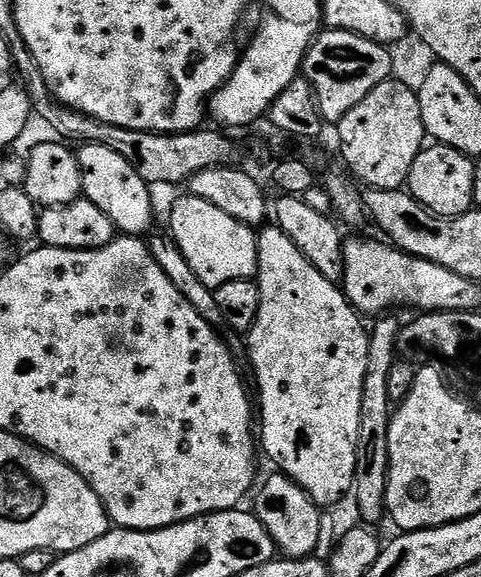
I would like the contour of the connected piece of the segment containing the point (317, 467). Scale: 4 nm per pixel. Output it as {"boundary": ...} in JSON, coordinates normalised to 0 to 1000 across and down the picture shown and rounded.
{"boundary":[[[576,392],[549,393],[536,404],[538,412],[538,475],[534,490],[543,510],[543,537],[534,537],[534,558],[524,565],[522,574],[511,577],[509,603],[522,608],[522,638],[530,643],[530,659],[538,664],[538,693],[534,686],[534,707],[547,712],[547,756],[543,749],[543,776],[555,782],[555,790],[568,802],[580,804],[578,816],[599,825],[617,842],[626,842],[642,856],[653,873],[678,877],[696,873],[713,858],[732,851],[738,837],[738,809],[742,808],[742,745],[751,738],[751,683],[759,662],[759,641],[767,634],[767,568],[751,553],[748,542],[721,520],[711,497],[699,487],[676,482],[661,468],[651,468],[609,426],[609,419]]]}

